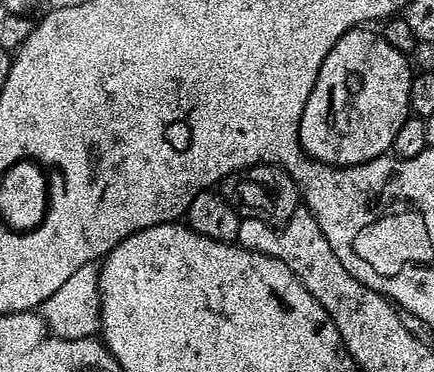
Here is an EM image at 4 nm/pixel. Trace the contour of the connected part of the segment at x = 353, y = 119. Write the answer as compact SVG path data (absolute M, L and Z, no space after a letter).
M374 28L350 29L325 55L317 83L309 91L299 124L299 142L308 157L326 165L360 165L390 150L401 123L411 113L409 87L413 65L408 54L389 47Z

